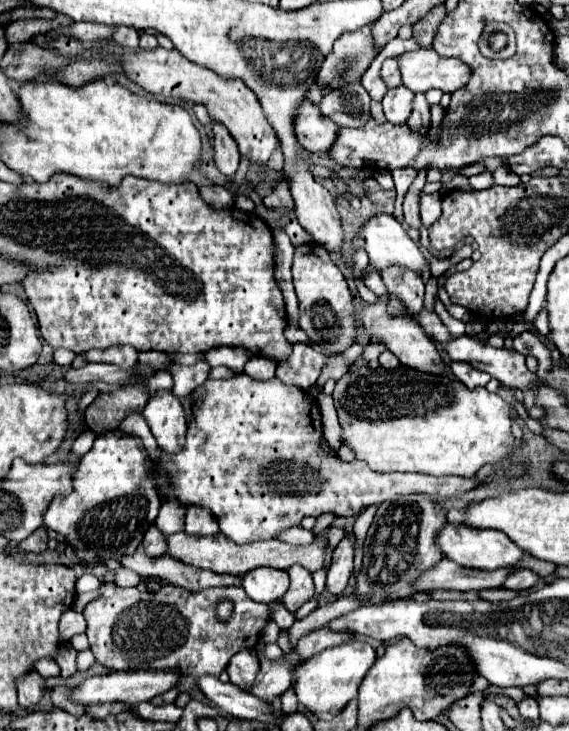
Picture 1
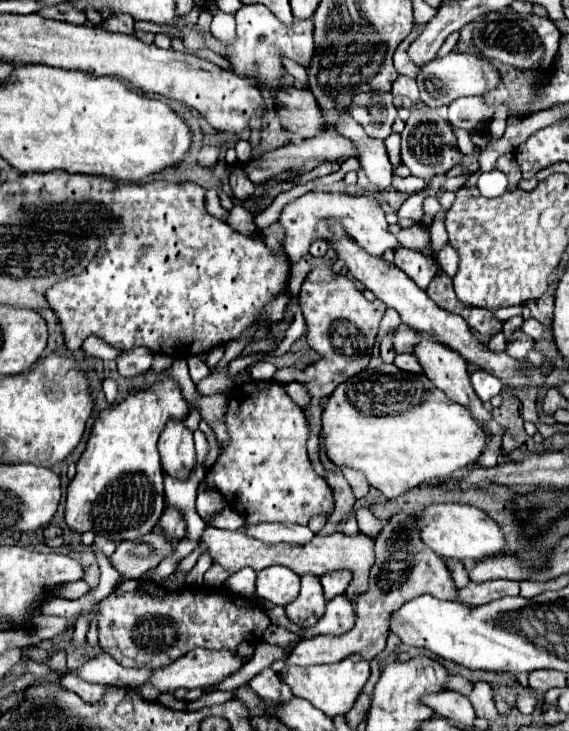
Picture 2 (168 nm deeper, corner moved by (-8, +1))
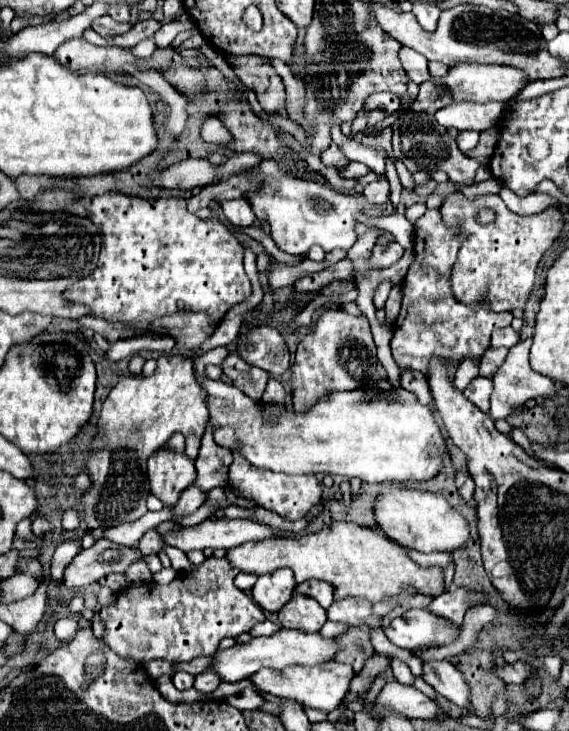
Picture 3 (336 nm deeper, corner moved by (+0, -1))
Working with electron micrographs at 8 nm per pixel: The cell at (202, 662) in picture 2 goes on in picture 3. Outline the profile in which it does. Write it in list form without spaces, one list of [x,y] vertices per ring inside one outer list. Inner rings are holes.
[[[280,628],[272,636],[252,638],[248,644],[234,644],[232,648],[214,654],[216,662],[210,668],[214,668],[222,676],[224,682],[240,682],[240,680],[256,674],[262,666],[282,670],[282,668],[294,666],[294,664],[300,664],[300,666],[324,664],[334,658],[334,652],[338,652],[338,644],[334,644],[334,640],[336,638],[324,638],[318,632],[310,634],[310,632],[302,632],[302,630]]]

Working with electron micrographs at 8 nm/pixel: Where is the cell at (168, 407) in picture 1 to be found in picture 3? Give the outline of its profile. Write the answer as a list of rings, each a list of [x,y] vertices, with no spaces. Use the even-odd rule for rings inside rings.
[[[158,450],[148,460],[150,492],[162,500],[164,506],[174,506],[184,488],[196,480],[194,462],[186,454]]]

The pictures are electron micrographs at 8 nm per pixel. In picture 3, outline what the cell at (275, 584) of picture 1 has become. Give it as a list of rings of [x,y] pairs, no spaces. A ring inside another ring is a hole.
[[[288,568],[258,576],[258,582],[252,588],[254,600],[268,612],[280,612],[282,606],[292,598],[296,588],[294,572]]]

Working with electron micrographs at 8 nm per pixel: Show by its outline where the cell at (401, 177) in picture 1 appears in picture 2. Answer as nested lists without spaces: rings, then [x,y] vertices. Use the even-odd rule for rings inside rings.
[[[408,120],[402,132],[402,164],[408,166],[412,176],[430,180],[440,172],[448,172],[452,166],[462,162],[462,154],[456,148],[456,136],[446,128],[444,120],[438,122],[418,122]]]

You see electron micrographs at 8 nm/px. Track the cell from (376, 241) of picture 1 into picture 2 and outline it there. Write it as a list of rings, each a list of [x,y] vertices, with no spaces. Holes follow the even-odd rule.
[[[310,190],[306,194],[302,194],[300,198],[292,200],[280,212],[281,224],[285,227],[288,226],[288,230],[285,229],[282,246],[284,246],[290,262],[298,262],[300,258],[304,258],[308,254],[310,242],[314,238],[330,240],[330,230],[326,226],[326,218],[340,218],[346,234],[350,238],[354,238],[354,242],[358,242],[368,254],[382,256],[386,250],[396,250],[400,246],[394,232],[388,230],[384,210],[372,196],[350,196],[346,192]]]

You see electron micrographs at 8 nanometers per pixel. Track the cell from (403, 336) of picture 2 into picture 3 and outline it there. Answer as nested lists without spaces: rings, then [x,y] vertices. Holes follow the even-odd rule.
[[[426,210],[414,224],[414,262],[402,284],[402,310],[394,322],[394,336],[390,342],[392,356],[400,368],[418,370],[428,376],[432,358],[442,362],[462,362],[466,358],[480,360],[490,348],[490,334],[512,322],[510,312],[466,308],[454,300],[454,294],[450,292],[450,268],[454,268],[460,246],[462,236],[450,232],[450,228],[442,224],[440,210]]]

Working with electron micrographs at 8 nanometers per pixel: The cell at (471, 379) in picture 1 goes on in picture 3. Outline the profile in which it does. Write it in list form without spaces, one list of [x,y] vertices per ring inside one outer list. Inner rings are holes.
[[[474,378],[472,382],[470,382],[470,386],[464,390],[464,396],[476,406],[476,408],[480,408],[482,412],[486,412],[488,414],[488,410],[490,410],[490,394],[492,394],[492,382],[488,380],[488,378]]]

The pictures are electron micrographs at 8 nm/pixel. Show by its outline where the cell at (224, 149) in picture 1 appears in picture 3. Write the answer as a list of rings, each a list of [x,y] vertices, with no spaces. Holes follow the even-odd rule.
[[[244,198],[222,202],[222,210],[224,210],[224,216],[226,216],[234,226],[240,226],[240,228],[252,226],[254,220],[256,220],[256,216],[254,216],[248,200],[244,200]]]

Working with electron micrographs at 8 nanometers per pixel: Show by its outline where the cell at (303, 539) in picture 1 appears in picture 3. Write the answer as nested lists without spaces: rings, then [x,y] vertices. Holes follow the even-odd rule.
[[[208,518],[198,526],[180,528],[162,536],[164,544],[174,546],[182,552],[204,550],[204,548],[234,548],[248,540],[264,540],[276,536],[270,526],[250,520],[230,518]]]

